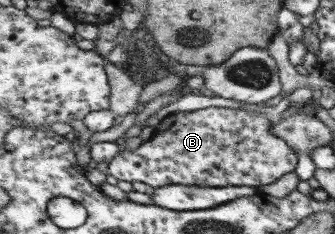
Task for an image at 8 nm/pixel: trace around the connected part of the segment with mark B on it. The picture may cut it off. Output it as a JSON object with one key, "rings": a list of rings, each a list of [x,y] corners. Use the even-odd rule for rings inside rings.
{"rings":[[[206,107],[195,111],[172,113],[155,127],[152,137],[138,148],[124,148],[107,166],[107,172],[117,180],[143,182],[150,188],[171,184],[205,187],[259,187],[278,182],[280,176],[296,172],[299,157],[279,136],[271,133],[270,119],[254,111],[226,107]]]}

